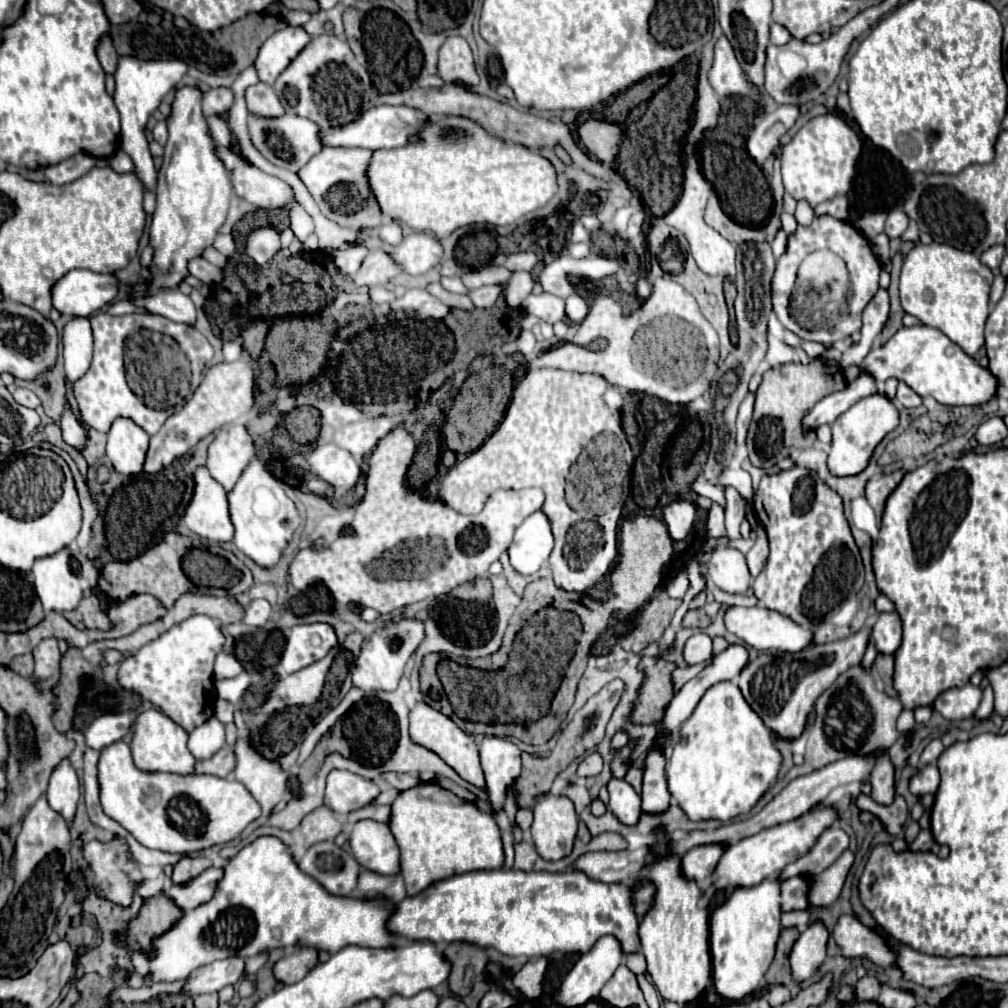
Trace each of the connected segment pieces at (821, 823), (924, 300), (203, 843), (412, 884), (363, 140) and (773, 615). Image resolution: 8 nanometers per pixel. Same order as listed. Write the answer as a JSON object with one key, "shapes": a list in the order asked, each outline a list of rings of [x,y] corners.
{"shapes":[[[[818,803],[806,815],[800,815],[788,823],[768,827],[752,837],[744,837],[734,845],[728,845],[726,853],[722,855],[716,871],[714,871],[714,883],[724,887],[724,885],[740,885],[740,887],[752,887],[758,885],[760,881],[776,875],[782,871],[786,865],[798,861],[804,857],[818,841],[818,837],[830,829],[838,821],[838,811],[830,805]]],[[[916,243],[910,253],[904,257],[902,273],[900,273],[900,301],[906,313],[918,317],[924,325],[940,329],[950,341],[960,345],[968,355],[976,355],[984,345],[984,321],[988,317],[988,293],[992,285],[992,271],[980,263],[972,251],[960,251],[956,247],[948,247],[944,243],[922,245]]],[[[124,741],[104,747],[98,759],[100,803],[104,813],[118,821],[150,849],[192,855],[206,847],[238,837],[260,815],[260,805],[250,791],[234,781],[214,775],[172,775],[140,771]]],[[[418,783],[402,791],[390,807],[388,827],[400,847],[400,875],[404,877],[408,895],[416,895],[452,875],[500,869],[504,865],[502,837],[494,817],[438,783]]],[[[380,105],[364,111],[360,119],[354,119],[352,123],[346,123],[344,127],[328,127],[320,129],[320,139],[324,139],[324,145],[328,147],[362,147],[362,149],[392,149],[406,143],[410,135],[414,135],[426,121],[420,119],[416,109],[410,107],[392,107],[392,105]]],[[[728,607],[724,611],[724,625],[730,633],[734,633],[738,639],[742,639],[746,645],[754,647],[754,649],[770,649],[770,651],[800,651],[806,645],[810,645],[812,641],[812,631],[804,629],[800,625],[796,625],[792,619],[780,615],[778,611],[770,611],[766,607]]]]}

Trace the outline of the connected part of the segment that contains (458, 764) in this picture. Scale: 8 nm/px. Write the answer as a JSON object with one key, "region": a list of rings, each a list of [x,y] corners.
{"region":[[[416,703],[416,707],[410,713],[410,737],[414,743],[420,743],[428,747],[430,751],[438,753],[464,781],[476,785],[478,789],[484,789],[484,773],[480,767],[480,757],[478,757],[478,747],[466,731],[462,731],[450,717],[442,715],[440,711],[432,709],[426,703]]]}

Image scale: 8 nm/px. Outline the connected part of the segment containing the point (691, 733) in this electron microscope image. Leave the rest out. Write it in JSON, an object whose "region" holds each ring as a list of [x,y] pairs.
{"region":[[[720,681],[704,693],[690,719],[686,719],[682,723],[682,729],[678,731],[666,767],[668,791],[692,821],[702,821],[702,819],[728,821],[732,817],[748,813],[756,805],[756,801],[768,791],[770,783],[776,779],[780,763],[782,755],[772,745],[772,731],[764,727],[762,719],[752,711],[752,707],[740,695],[740,687],[736,687],[732,681]]]}

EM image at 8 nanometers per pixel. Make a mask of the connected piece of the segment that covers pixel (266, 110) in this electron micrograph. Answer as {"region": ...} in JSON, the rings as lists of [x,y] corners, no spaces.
{"region":[[[256,83],[252,87],[246,89],[246,105],[248,111],[254,115],[262,115],[262,117],[278,117],[284,113],[284,107],[280,105],[278,95],[274,93],[272,85],[266,83]]]}

